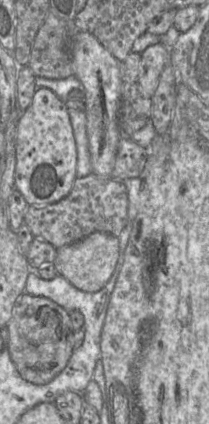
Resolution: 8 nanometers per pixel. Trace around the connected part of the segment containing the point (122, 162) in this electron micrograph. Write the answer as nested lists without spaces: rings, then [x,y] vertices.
[[[123,136],[118,145],[111,178],[123,181],[140,177],[148,159],[148,150]]]

